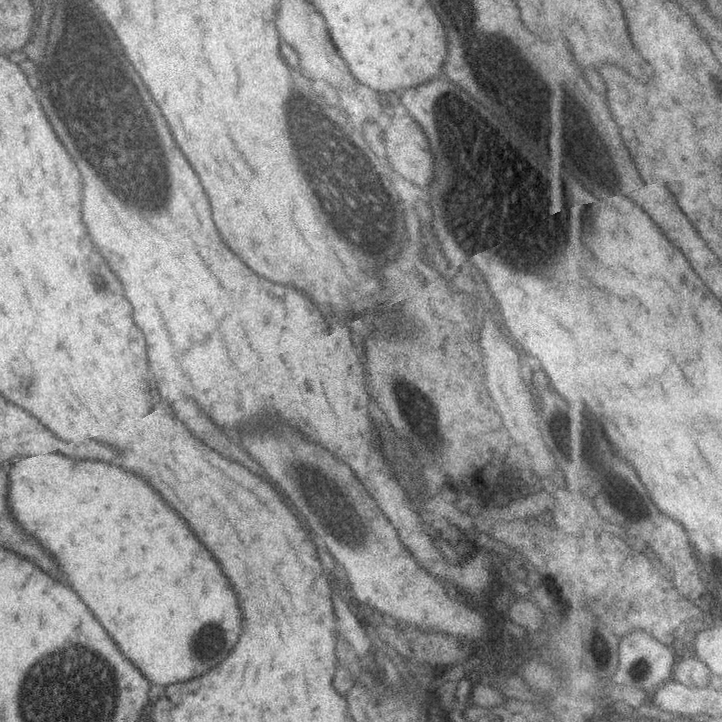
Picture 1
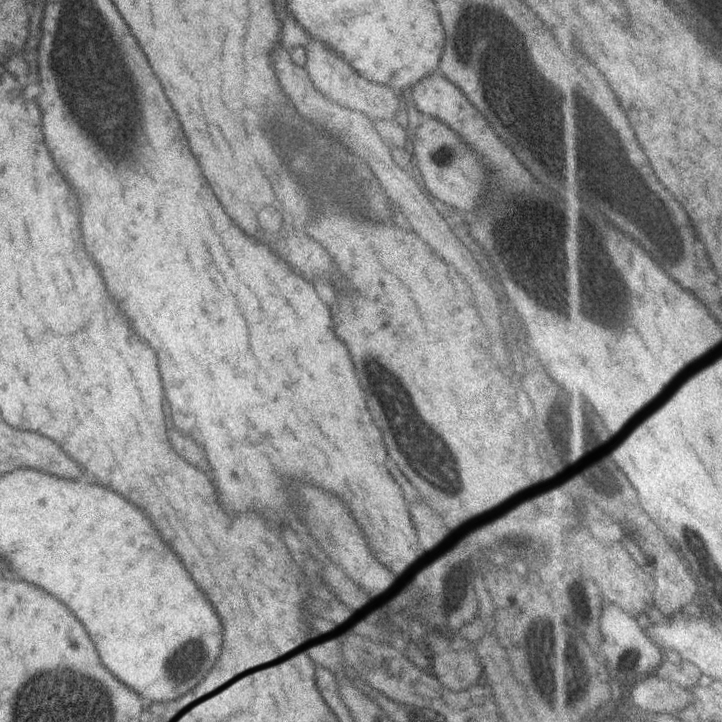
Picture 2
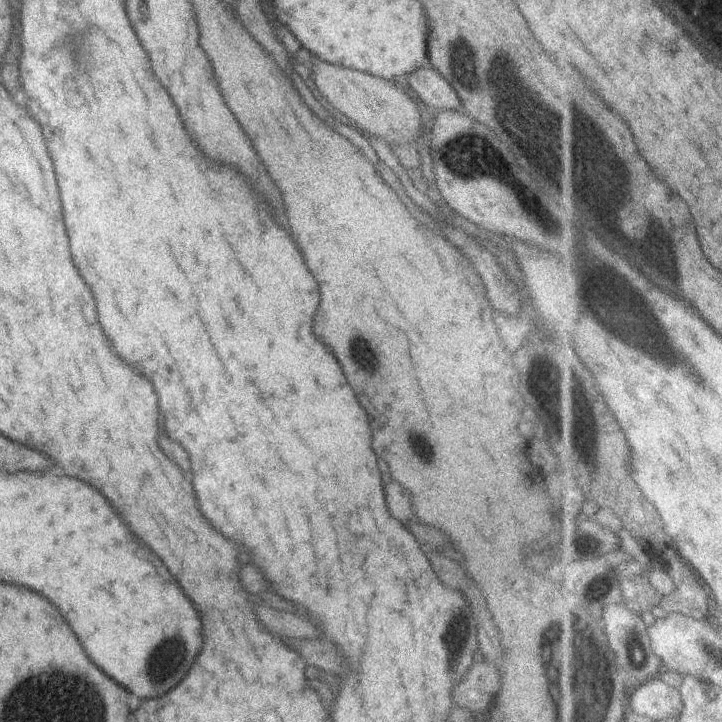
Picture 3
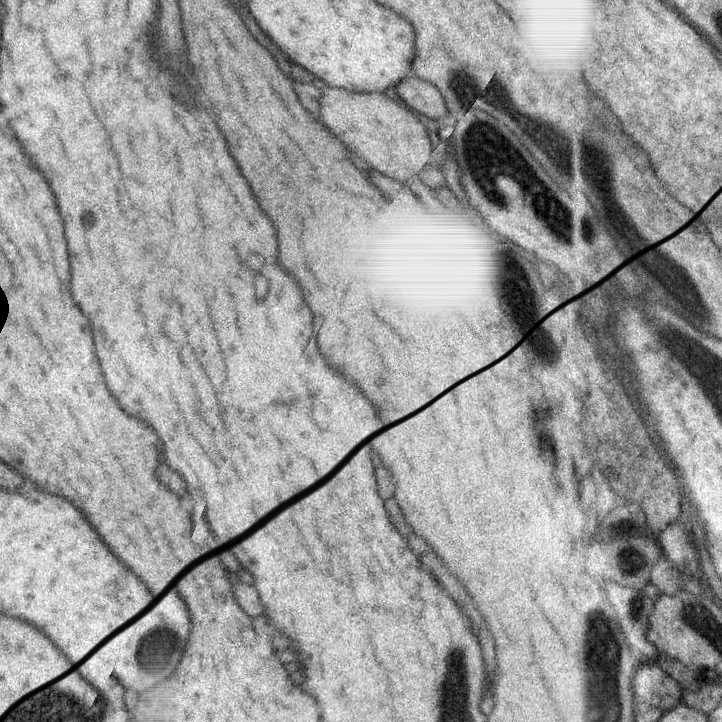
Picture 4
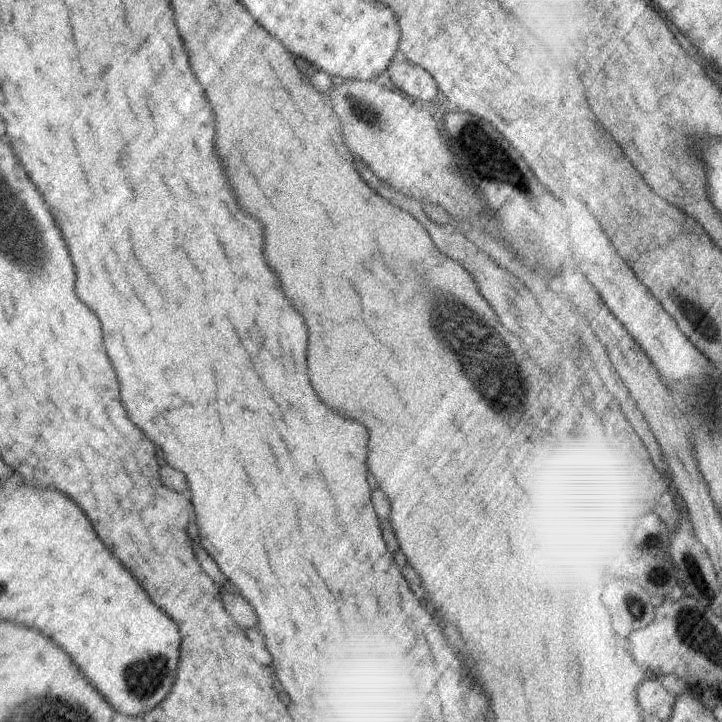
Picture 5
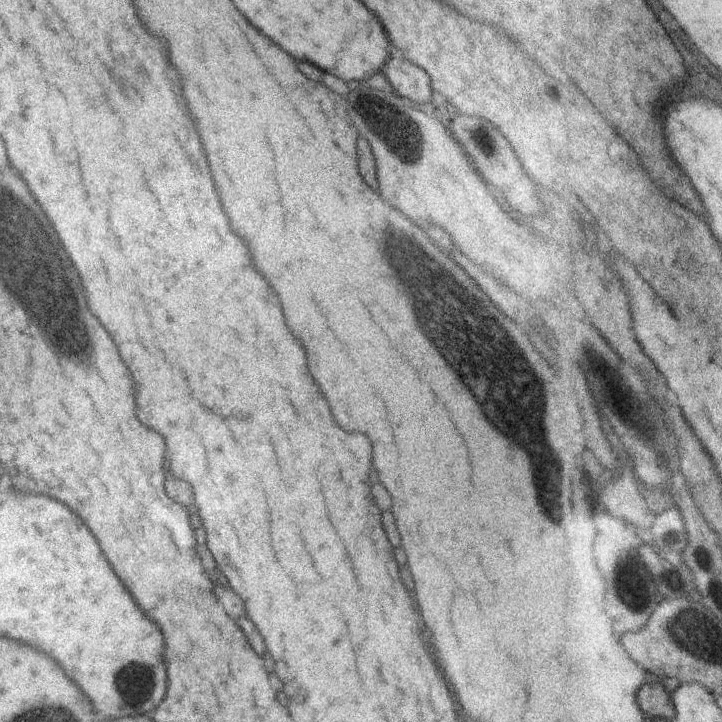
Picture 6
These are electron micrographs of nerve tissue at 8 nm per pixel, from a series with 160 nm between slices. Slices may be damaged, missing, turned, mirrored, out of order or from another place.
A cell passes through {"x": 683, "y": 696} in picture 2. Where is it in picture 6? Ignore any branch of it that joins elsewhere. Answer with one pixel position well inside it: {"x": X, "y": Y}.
{"x": 658, "y": 703}

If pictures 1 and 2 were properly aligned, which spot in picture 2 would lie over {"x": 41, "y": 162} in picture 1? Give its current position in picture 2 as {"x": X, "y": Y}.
{"x": 52, "y": 160}

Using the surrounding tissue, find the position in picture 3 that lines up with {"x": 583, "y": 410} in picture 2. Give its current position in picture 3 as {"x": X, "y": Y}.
{"x": 573, "y": 395}

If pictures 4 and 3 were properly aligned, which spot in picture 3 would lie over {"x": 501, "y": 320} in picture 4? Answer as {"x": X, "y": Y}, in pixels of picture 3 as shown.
{"x": 492, "y": 325}

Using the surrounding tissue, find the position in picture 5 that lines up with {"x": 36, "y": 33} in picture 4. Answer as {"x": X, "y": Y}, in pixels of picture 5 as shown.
{"x": 40, "y": 21}

